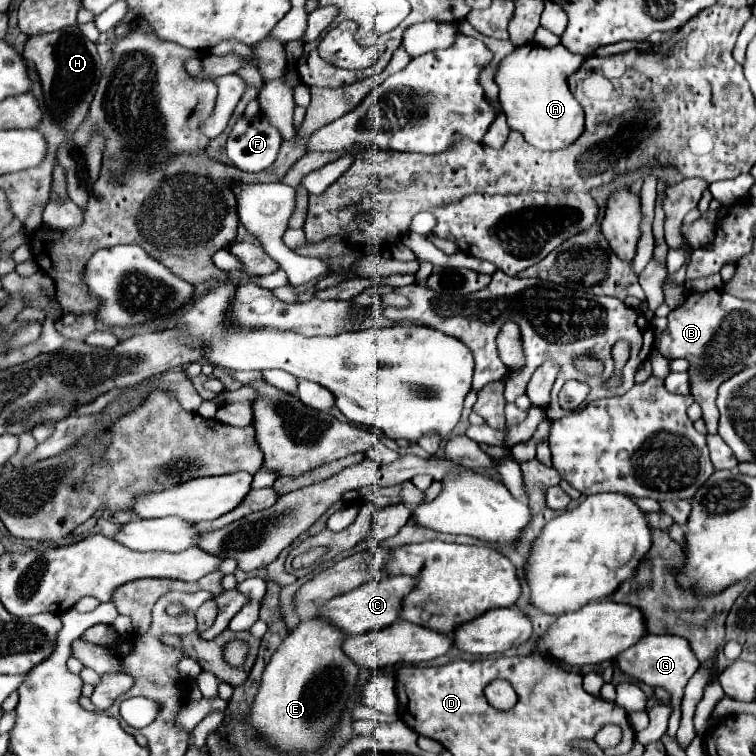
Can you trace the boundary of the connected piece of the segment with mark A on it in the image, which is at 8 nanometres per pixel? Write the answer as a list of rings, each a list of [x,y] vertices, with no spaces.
[[[536,44],[518,46],[512,54],[502,58],[494,74],[508,126],[540,150],[566,148],[584,132],[584,110],[568,86],[568,76],[580,68],[584,58],[568,50],[558,52],[558,48],[562,46],[550,50]]]

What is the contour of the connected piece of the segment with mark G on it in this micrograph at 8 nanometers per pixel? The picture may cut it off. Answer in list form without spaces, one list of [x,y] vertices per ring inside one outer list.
[[[648,634],[646,638],[642,638],[642,642],[634,644],[626,652],[622,652],[616,658],[616,664],[624,674],[634,676],[650,686],[662,686],[664,690],[670,692],[670,706],[674,706],[674,712],[670,716],[670,724],[668,724],[666,734],[670,738],[676,738],[676,730],[680,724],[680,702],[682,702],[684,686],[700,666],[688,640],[682,636],[676,636],[676,634]]]

